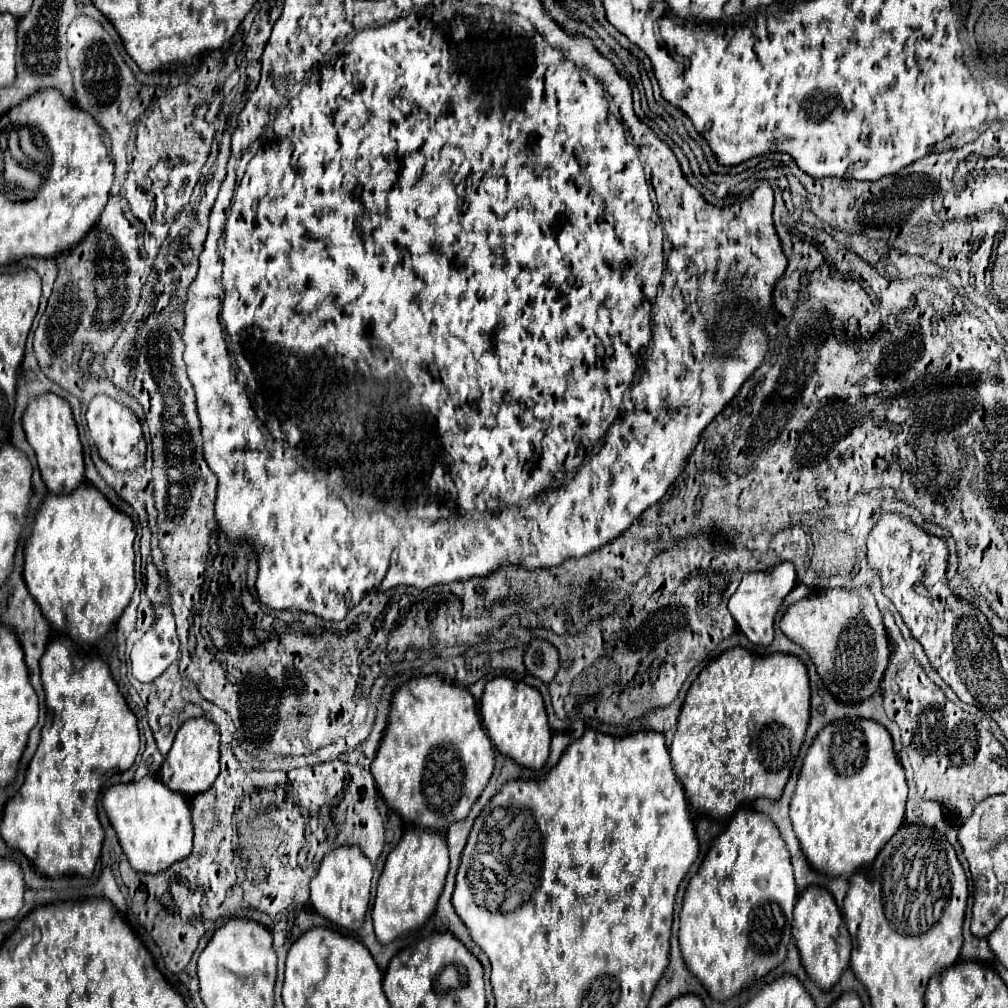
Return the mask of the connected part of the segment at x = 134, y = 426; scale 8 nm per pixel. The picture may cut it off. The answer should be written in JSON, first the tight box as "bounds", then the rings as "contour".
{"bounds":[86,395,146,471],"contour":[[[96,395],[86,411],[86,421],[88,421],[88,429],[90,435],[94,439],[94,443],[98,445],[100,455],[118,471],[132,471],[136,469],[140,463],[144,463],[144,455],[146,455],[146,441],[142,437],[142,427],[136,419],[136,415],[116,403],[112,397],[108,395]]]}

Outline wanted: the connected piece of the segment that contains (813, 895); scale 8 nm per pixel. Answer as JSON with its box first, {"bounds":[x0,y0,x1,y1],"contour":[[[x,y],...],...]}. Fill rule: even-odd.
{"bounds":[792,887,852,991],"contour":[[[808,887],[804,893],[800,893],[800,897],[794,905],[792,935],[796,939],[796,947],[800,951],[800,959],[802,959],[802,965],[806,969],[808,977],[824,991],[828,991],[832,985],[836,985],[842,971],[850,963],[852,941],[850,941],[850,935],[844,927],[842,915],[840,915],[830,891],[826,891],[822,887]]]}

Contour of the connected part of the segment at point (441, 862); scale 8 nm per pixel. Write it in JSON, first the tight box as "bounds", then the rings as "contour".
{"bounds":[372,827,448,945],"contour":[[[414,827],[404,833],[402,841],[392,849],[386,859],[384,871],[378,879],[376,901],[372,907],[376,939],[382,945],[392,943],[396,937],[412,933],[426,925],[436,909],[438,897],[448,873],[448,847],[440,833]]]}

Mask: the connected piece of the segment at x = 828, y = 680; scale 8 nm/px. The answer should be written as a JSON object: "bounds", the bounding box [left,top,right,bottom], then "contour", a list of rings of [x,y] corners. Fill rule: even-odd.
{"bounds":[780,587,890,705],"contour":[[[868,587],[852,591],[824,589],[800,599],[784,613],[780,629],[810,655],[824,685],[842,703],[856,705],[878,691],[890,659],[890,647],[882,615]]]}

